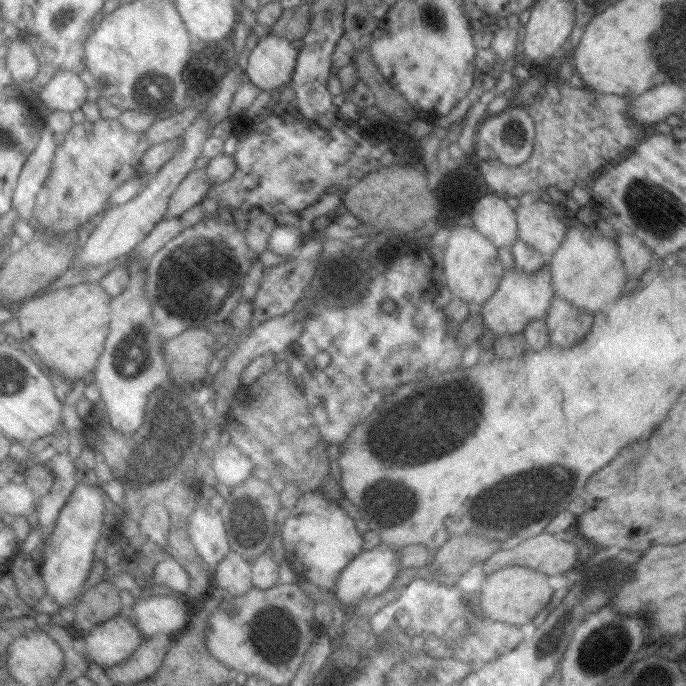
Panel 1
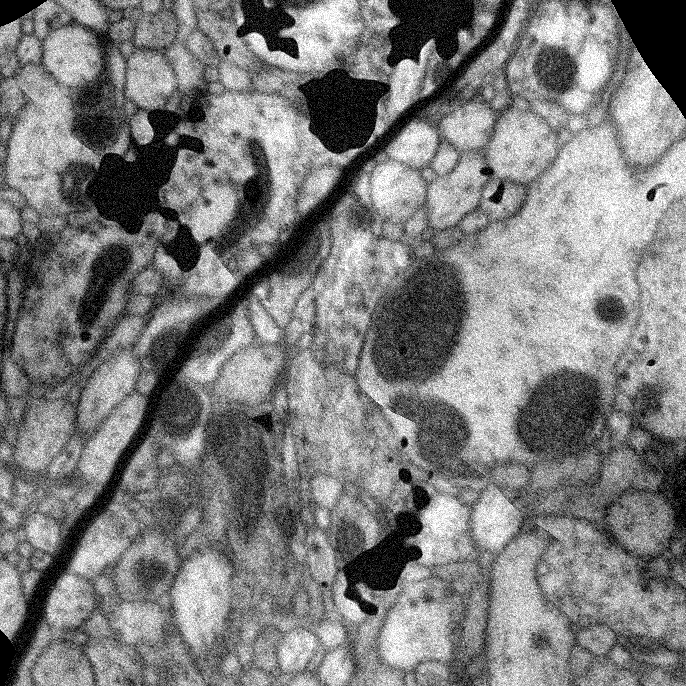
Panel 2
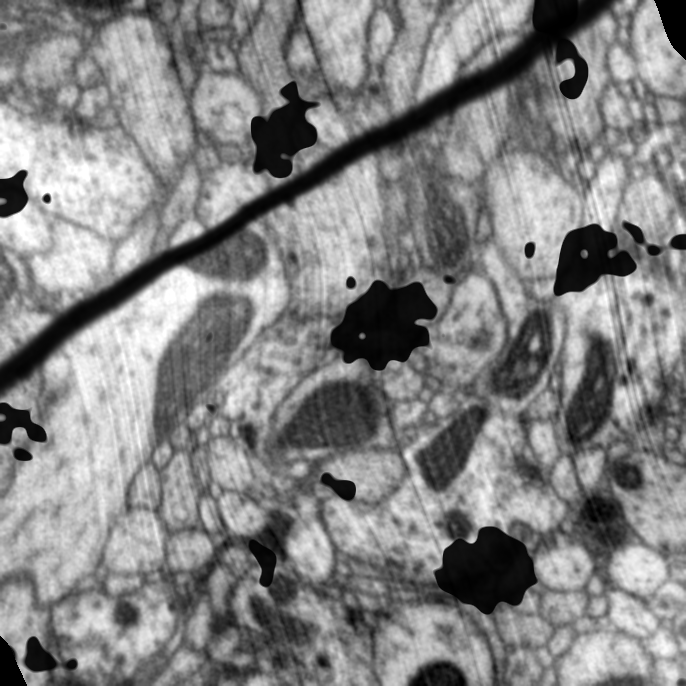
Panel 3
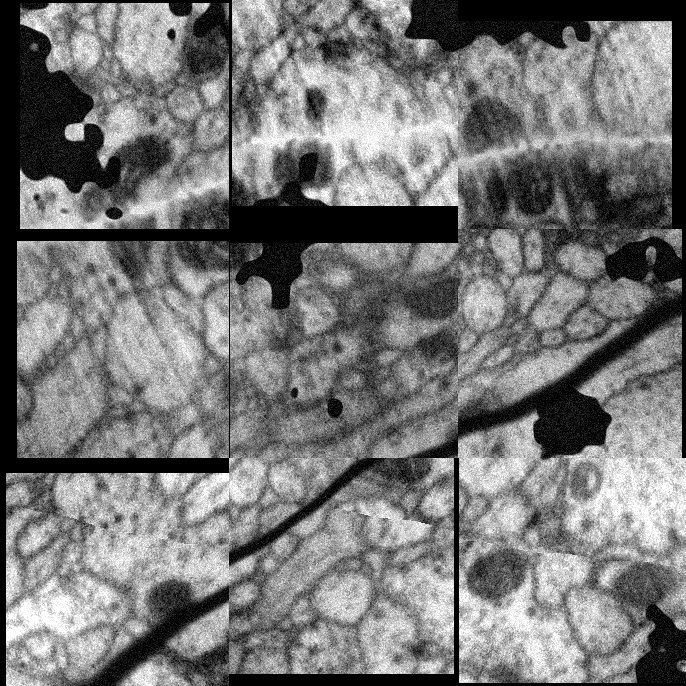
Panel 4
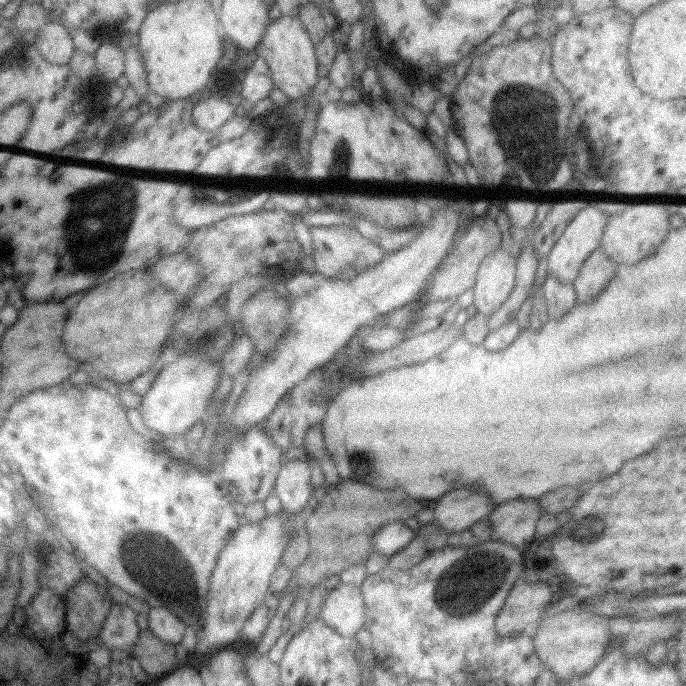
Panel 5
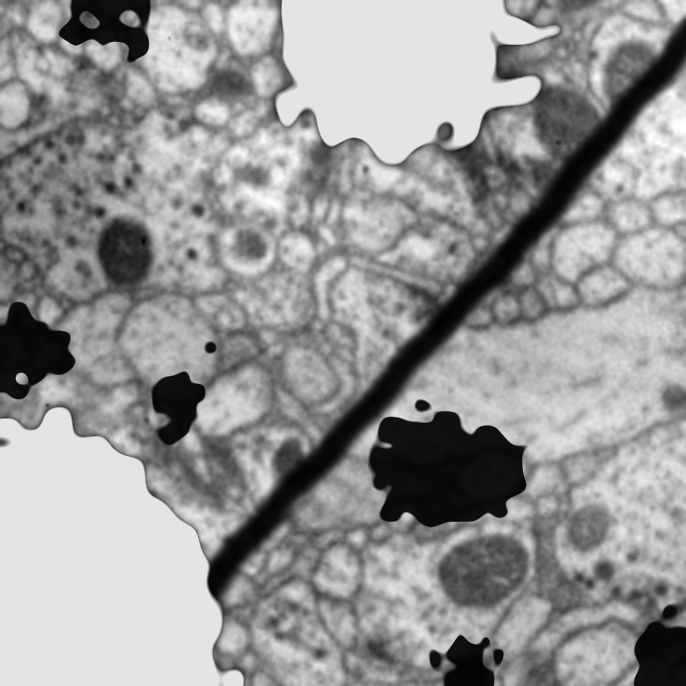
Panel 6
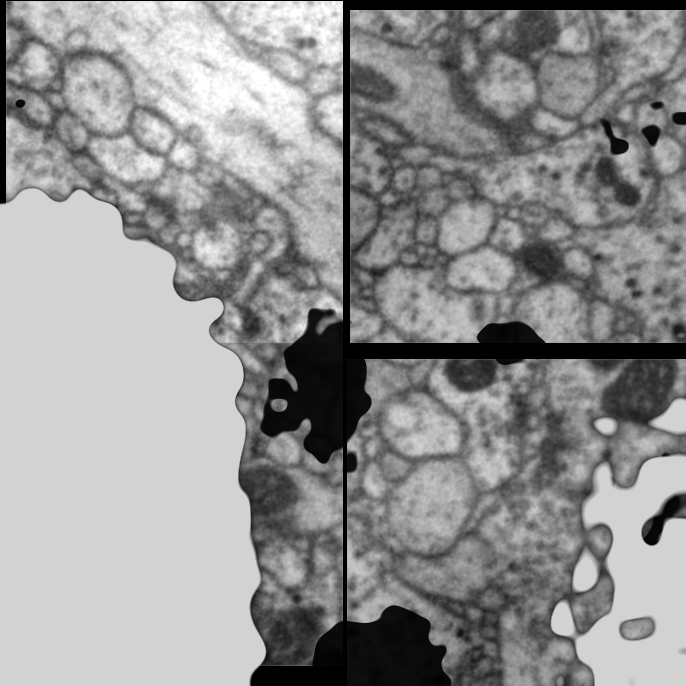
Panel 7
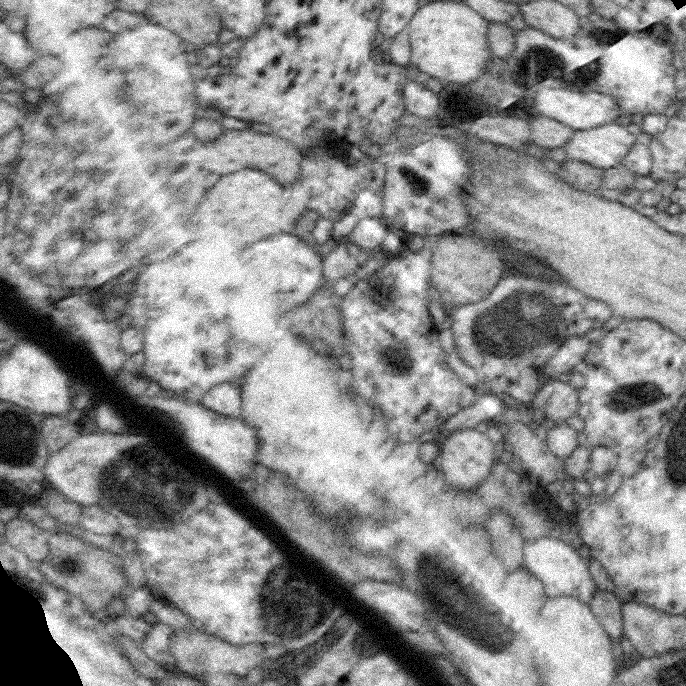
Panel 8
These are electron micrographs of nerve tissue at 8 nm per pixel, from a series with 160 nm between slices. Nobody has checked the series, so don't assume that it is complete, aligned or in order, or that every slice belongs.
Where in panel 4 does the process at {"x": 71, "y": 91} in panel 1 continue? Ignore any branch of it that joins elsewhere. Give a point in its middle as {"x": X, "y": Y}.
{"x": 88, "y": 49}

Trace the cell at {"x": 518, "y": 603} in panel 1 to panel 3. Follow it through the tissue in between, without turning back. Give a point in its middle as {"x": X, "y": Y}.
{"x": 15, "y": 221}

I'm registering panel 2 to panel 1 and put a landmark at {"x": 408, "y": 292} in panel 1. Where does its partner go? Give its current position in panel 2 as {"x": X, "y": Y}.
{"x": 345, "y": 240}

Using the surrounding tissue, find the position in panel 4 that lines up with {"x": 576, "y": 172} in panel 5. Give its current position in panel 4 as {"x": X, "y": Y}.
{"x": 568, "y": 213}

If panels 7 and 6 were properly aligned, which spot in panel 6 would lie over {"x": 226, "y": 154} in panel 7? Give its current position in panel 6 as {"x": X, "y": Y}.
{"x": 552, "y": 335}

